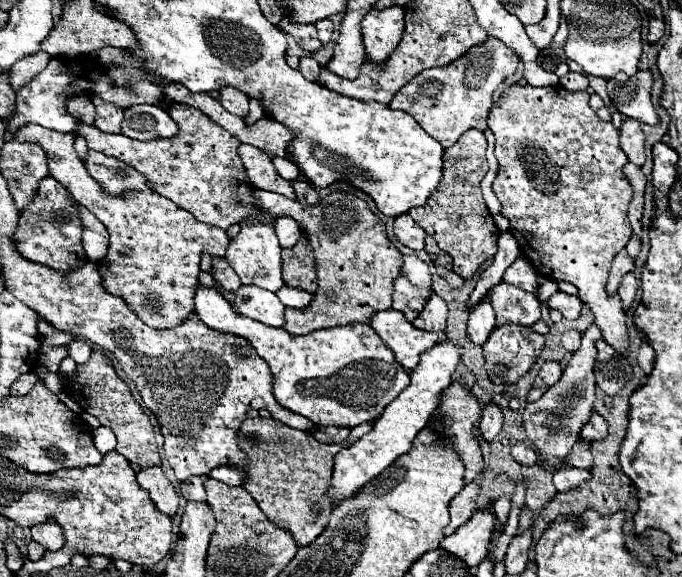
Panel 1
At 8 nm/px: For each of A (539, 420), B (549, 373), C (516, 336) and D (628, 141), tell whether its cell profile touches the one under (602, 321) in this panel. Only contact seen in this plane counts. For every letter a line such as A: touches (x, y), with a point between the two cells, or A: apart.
A: touches (599, 329)
B: apart
C: apart
D: touches (622, 148)

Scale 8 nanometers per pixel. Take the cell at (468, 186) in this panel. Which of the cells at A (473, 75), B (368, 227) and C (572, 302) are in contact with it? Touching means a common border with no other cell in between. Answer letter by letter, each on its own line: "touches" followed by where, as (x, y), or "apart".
A: touches (463, 134)
B: apart
C: apart

